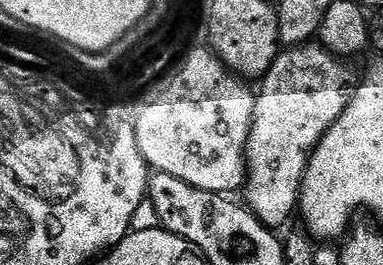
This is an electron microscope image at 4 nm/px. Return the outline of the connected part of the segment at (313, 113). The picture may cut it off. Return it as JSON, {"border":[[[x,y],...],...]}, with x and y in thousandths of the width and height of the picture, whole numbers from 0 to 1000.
{"border":[[[809,158],[781,181],[744,181],[718,219],[708,264],[679,306],[681,347],[668,351],[671,396],[650,509],[645,577],[645,675],[634,713],[634,755],[692,857],[734,868],[781,785],[786,691],[817,570],[833,536],[875,475],[875,460],[922,381],[927,298],[898,223],[883,219],[841,174]]]}

